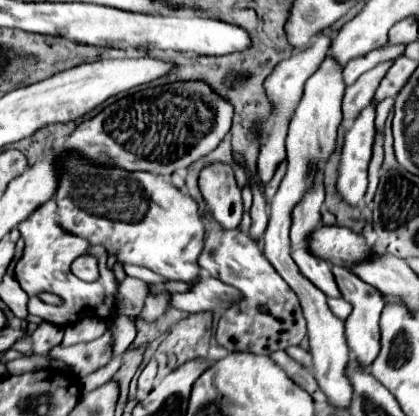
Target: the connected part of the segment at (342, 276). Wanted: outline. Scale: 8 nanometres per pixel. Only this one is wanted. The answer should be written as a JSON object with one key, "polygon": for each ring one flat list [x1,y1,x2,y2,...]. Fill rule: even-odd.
{"polygon":[[332,266,332,274,336,278,336,284,340,288,340,294,346,302,352,304,352,314,346,318,346,342,352,350,352,354,356,356,356,360,364,366,364,368,370,368,370,364,374,362,376,354,380,352,380,326,378,326,378,320,380,320,380,312,384,308,384,300,382,300,382,294,368,286,366,282,362,282,356,274,352,274,348,268,340,268,340,266]]}

